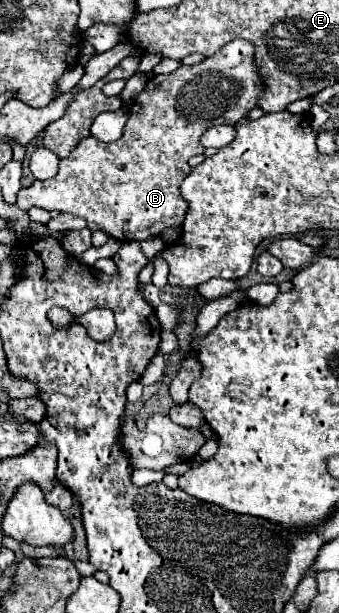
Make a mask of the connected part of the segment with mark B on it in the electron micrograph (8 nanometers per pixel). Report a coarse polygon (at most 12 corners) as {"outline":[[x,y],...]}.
{"outline":[[230,41],[130,105],[118,141],[82,139],[20,209],[118,241],[178,229],[200,135],[262,91]]}

